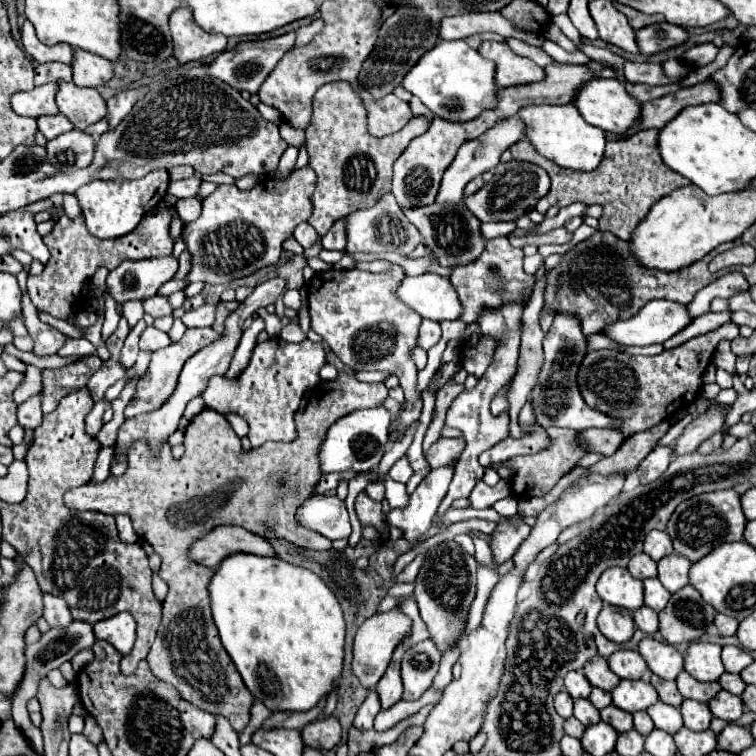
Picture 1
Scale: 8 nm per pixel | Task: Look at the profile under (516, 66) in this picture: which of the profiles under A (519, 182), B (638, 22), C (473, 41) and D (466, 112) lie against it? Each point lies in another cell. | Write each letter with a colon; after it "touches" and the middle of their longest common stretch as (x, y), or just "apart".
A: apart
B: apart
C: touches (490, 40)
D: touches (495, 66)

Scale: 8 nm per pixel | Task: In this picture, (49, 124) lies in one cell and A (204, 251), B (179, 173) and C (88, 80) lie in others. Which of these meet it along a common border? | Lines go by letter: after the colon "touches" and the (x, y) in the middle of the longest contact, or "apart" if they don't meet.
A: apart
B: apart
C: apart

